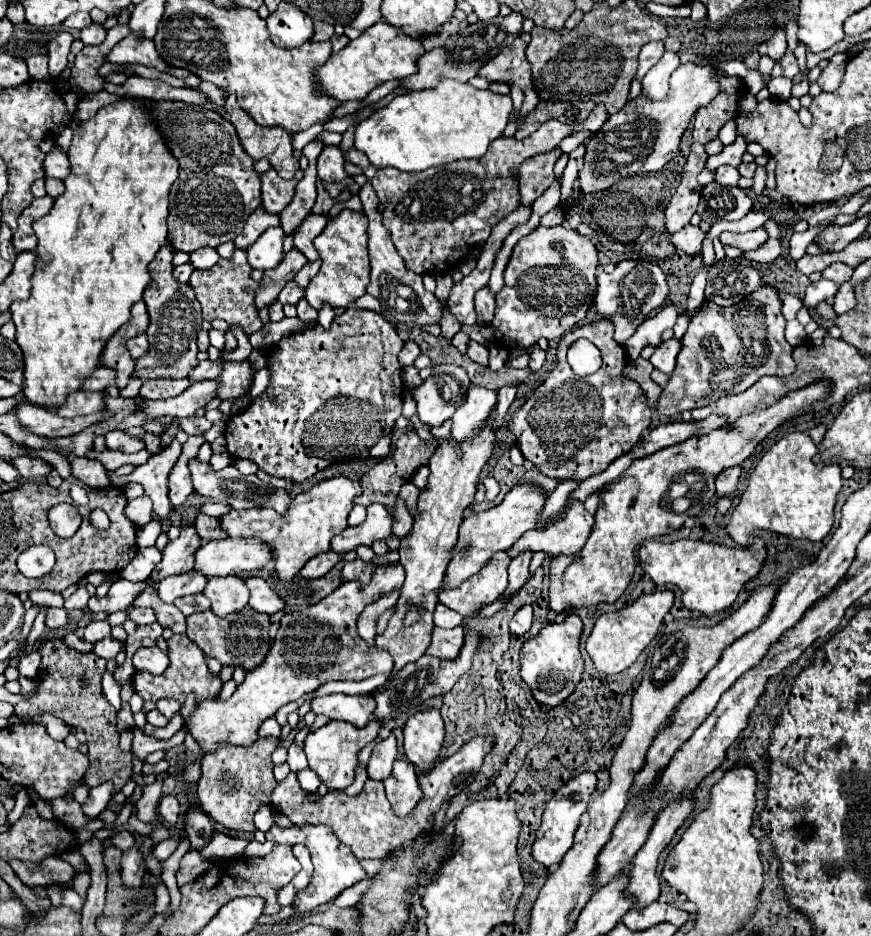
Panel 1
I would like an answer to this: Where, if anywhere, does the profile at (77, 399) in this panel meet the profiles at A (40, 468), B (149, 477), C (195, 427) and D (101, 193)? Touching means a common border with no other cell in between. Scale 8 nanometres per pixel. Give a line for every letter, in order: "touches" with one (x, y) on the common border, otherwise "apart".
A: apart
B: apart
C: apart
D: touches (66, 397)

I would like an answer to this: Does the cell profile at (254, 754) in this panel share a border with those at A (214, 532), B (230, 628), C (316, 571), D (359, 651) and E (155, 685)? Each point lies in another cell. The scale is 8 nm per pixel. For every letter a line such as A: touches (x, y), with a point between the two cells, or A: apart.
A: apart
B: apart
C: apart
D: touches (231, 745)
E: apart

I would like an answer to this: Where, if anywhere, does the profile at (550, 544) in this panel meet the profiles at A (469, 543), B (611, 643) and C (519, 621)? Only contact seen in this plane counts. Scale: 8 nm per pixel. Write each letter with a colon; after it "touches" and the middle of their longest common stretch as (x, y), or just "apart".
A: touches (520, 537)
B: apart
C: apart

